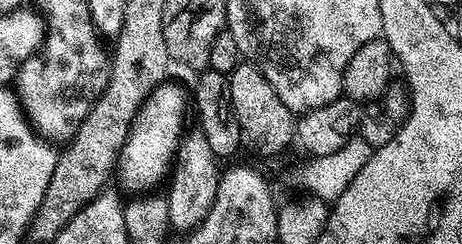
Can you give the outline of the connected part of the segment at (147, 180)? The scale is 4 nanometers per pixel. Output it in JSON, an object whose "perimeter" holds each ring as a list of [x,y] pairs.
{"perimeter":[[[165,80],[156,86],[150,92],[150,96],[140,105],[140,111],[136,114],[136,119],[132,121],[132,127],[128,133],[126,144],[120,153],[118,163],[118,178],[120,174],[120,182],[128,190],[138,190],[134,192],[152,192],[160,181],[165,181],[166,175],[169,173],[170,167],[173,165],[180,143],[186,134],[184,121],[190,118],[190,98],[184,95],[184,90],[180,86],[175,86],[172,80]]]}

